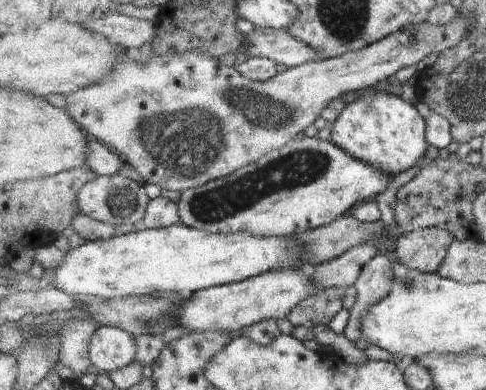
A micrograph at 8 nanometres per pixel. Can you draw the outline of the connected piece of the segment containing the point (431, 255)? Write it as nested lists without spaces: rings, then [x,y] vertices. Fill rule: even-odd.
[[[423,228],[399,237],[395,253],[397,259],[418,272],[434,274],[443,265],[455,238],[439,228]]]

